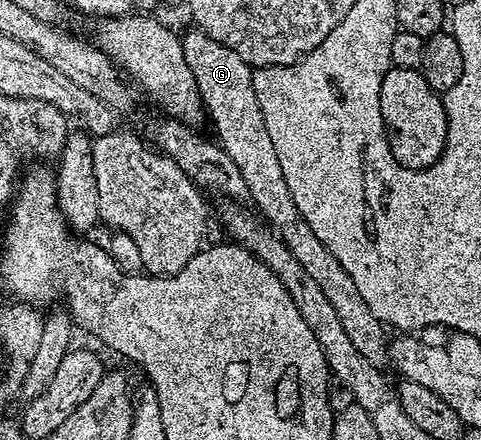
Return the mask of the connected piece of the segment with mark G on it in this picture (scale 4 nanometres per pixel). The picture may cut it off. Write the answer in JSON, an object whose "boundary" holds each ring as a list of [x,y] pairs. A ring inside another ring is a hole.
{"boundary":[[[191,29],[183,31],[180,40],[186,64],[190,64],[190,72],[194,72],[203,109],[206,114],[208,110],[212,117],[212,126],[217,134],[215,137],[230,160],[238,164],[238,172],[242,172],[242,180],[246,180],[248,185],[251,202],[256,204],[255,209],[267,220],[280,241],[292,250],[294,260],[302,264],[306,276],[312,277],[318,288],[322,288],[326,300],[330,300],[334,312],[338,312],[338,320],[342,320],[342,329],[350,336],[354,348],[358,348],[358,352],[362,352],[362,356],[366,356],[366,360],[370,360],[373,366],[383,367],[390,358],[389,331],[378,320],[378,316],[370,312],[366,300],[362,300],[362,292],[358,292],[350,272],[346,272],[346,268],[338,264],[334,252],[330,252],[330,248],[326,248],[326,244],[322,244],[322,240],[314,236],[310,224],[302,220],[294,204],[294,196],[286,184],[286,176],[282,174],[278,152],[274,152],[274,140],[270,140],[260,101],[252,87],[253,67],[248,66],[246,60],[238,56],[238,52],[226,48],[224,44],[218,44],[218,40],[208,36],[204,30]]]}

